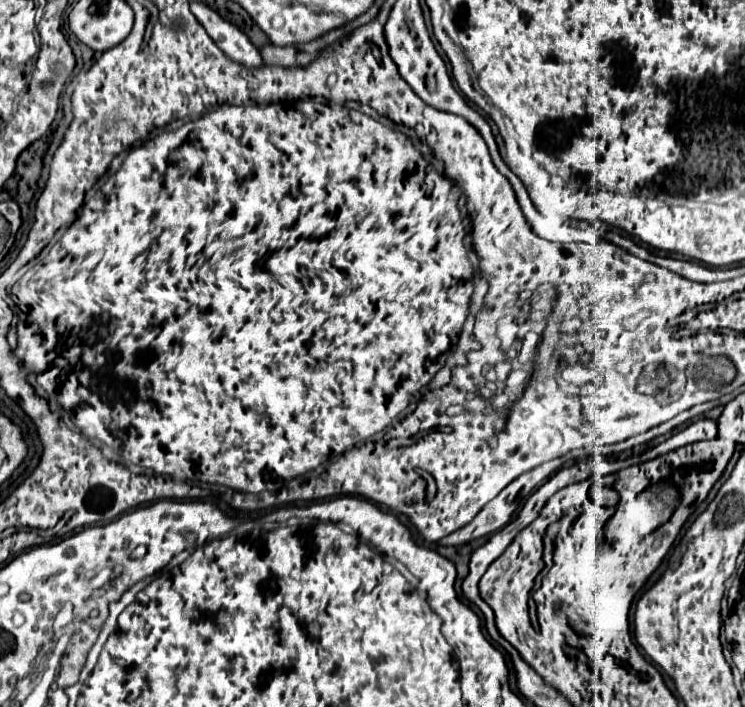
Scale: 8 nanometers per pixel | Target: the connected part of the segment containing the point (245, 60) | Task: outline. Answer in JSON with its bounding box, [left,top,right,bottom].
[191,3,263,67]

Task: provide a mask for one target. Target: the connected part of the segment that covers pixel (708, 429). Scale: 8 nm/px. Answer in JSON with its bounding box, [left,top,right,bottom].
[673,419,717,449]

